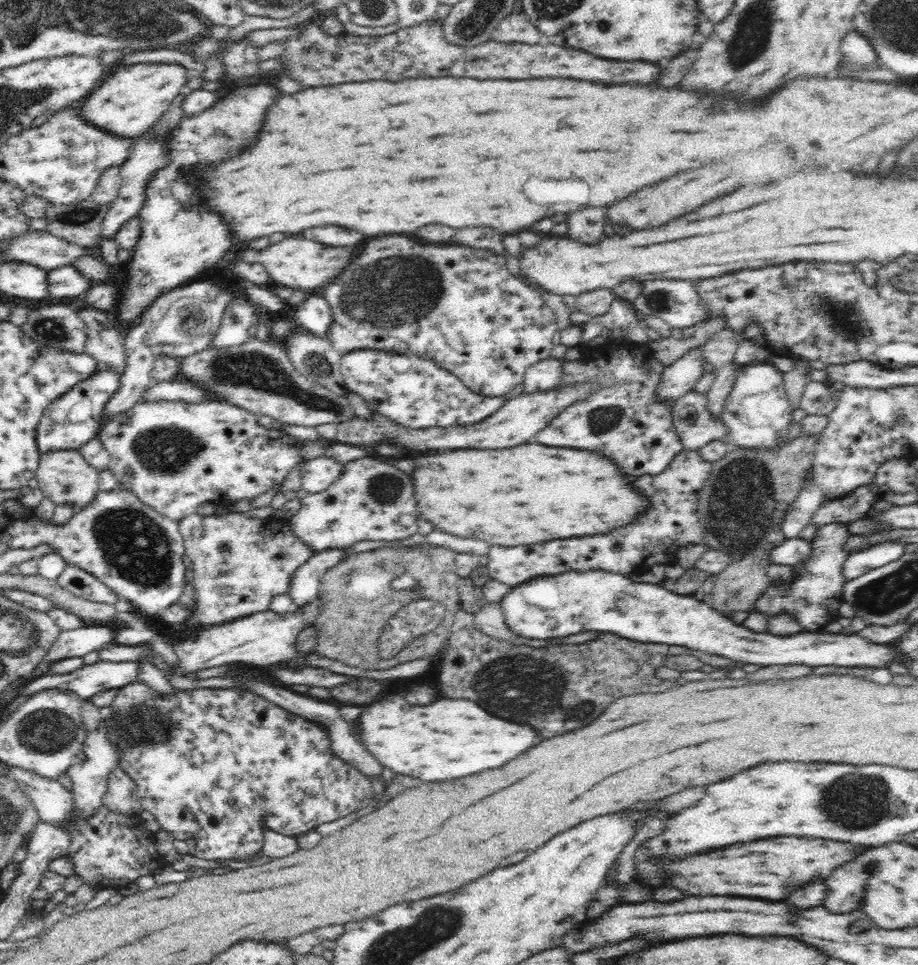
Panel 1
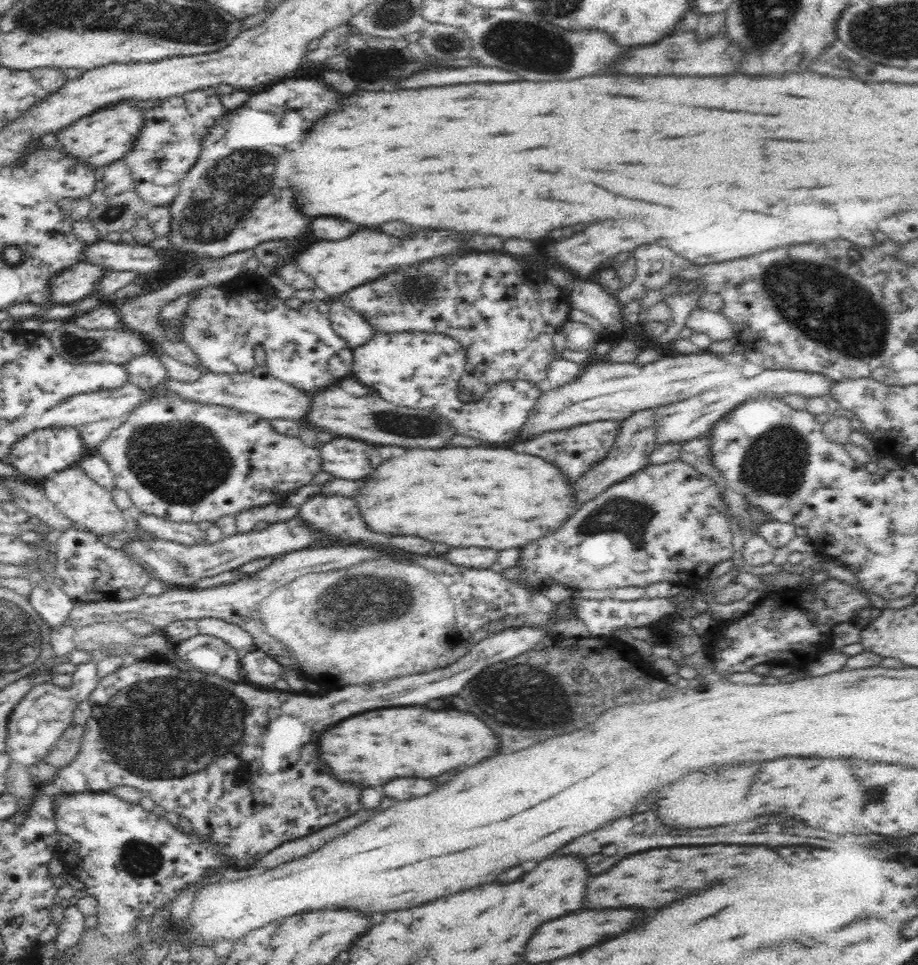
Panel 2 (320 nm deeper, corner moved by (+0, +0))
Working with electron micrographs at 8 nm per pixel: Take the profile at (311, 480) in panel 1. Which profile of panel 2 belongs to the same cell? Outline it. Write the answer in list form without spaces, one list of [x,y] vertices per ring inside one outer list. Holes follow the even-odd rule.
[[[319,437],[319,451],[324,478],[360,480],[382,464],[376,448],[362,440],[334,438],[330,442],[322,442]]]

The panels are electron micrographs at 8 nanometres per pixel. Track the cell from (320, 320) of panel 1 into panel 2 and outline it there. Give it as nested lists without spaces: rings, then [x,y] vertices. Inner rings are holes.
[[[329,302],[329,304],[332,328],[336,334],[350,343],[352,349],[372,340],[376,332],[375,326],[368,324],[368,321],[364,320],[365,316],[346,308],[343,302]]]

